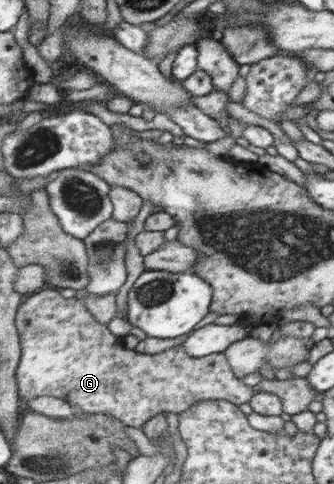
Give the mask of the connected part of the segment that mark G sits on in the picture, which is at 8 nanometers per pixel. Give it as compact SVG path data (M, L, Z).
M43 288L43 290L39 291L38 293L27 295L25 301L21 303L21 306L18 308L16 325L18 326L22 347L22 358L18 370L16 371L16 378L19 386L20 398L23 401L27 402L40 396L56 397L69 402L71 405L75 405L75 407L78 407L81 410L81 414L104 413L125 422L127 426L132 426L138 429L144 428L147 424L147 421L157 417L159 414L166 414L167 412L181 414L185 410L191 409L193 404L205 400L225 400L235 405L249 404L250 401L256 396L255 394L257 394L257 392L273 392L273 394L279 395L281 398L283 411L289 412L289 415L291 416L292 413L299 414L300 412L307 410L307 406L309 403L315 401L315 396L317 396L318 393L315 392L315 390L311 390L311 388L309 388L309 384L306 383L304 378L295 378L290 380L262 379L261 382L254 387L247 386L247 384L245 384L241 378L238 378L233 373L232 367L230 366L225 353L215 353L205 357L193 357L187 355L186 351L181 346L181 348L174 347L160 354L153 354L147 359L142 358L139 355L139 352L135 352L135 350L127 350L127 348L125 348L123 345L123 338L113 336L111 331L109 331L109 328L107 328L107 325L101 324L93 316L93 313L89 311L87 305L85 305L83 301L77 299L75 296L71 298L63 298L57 288Z

